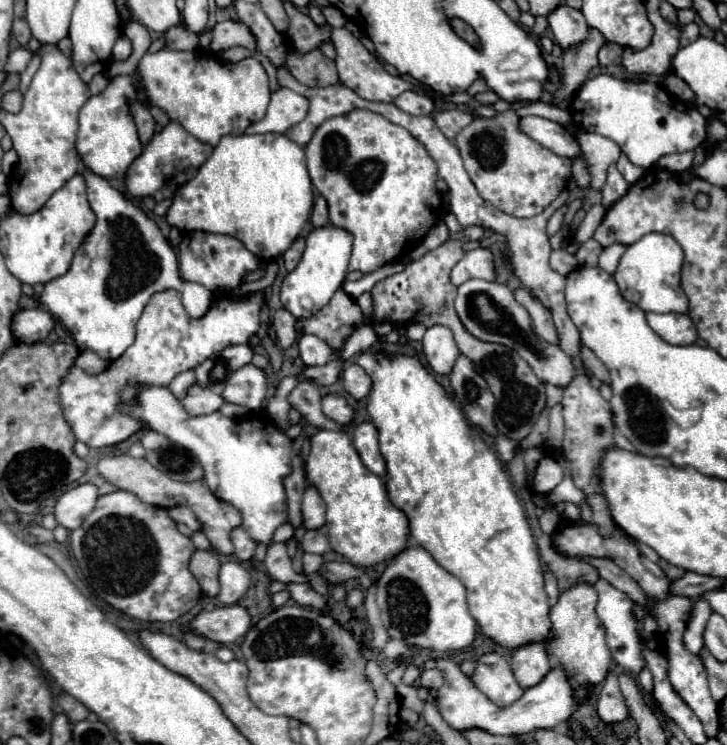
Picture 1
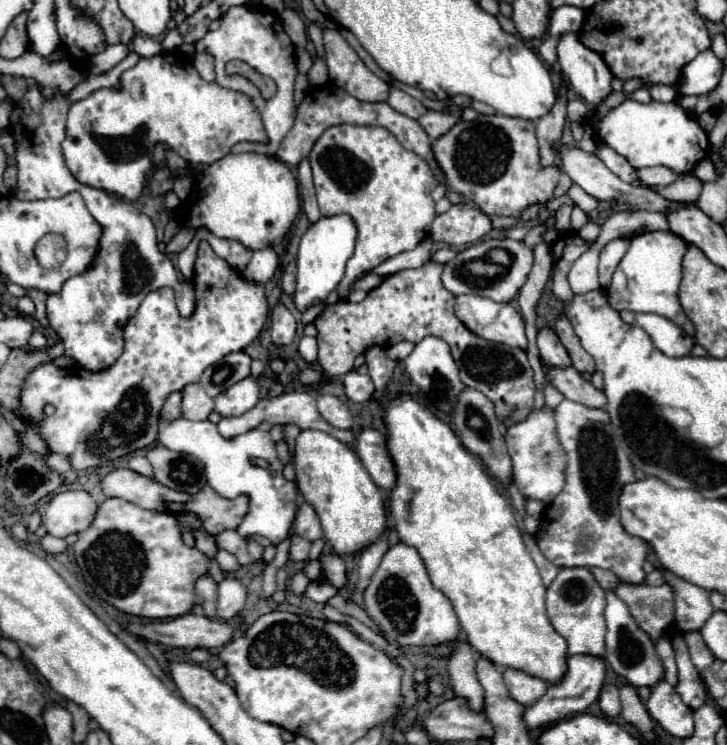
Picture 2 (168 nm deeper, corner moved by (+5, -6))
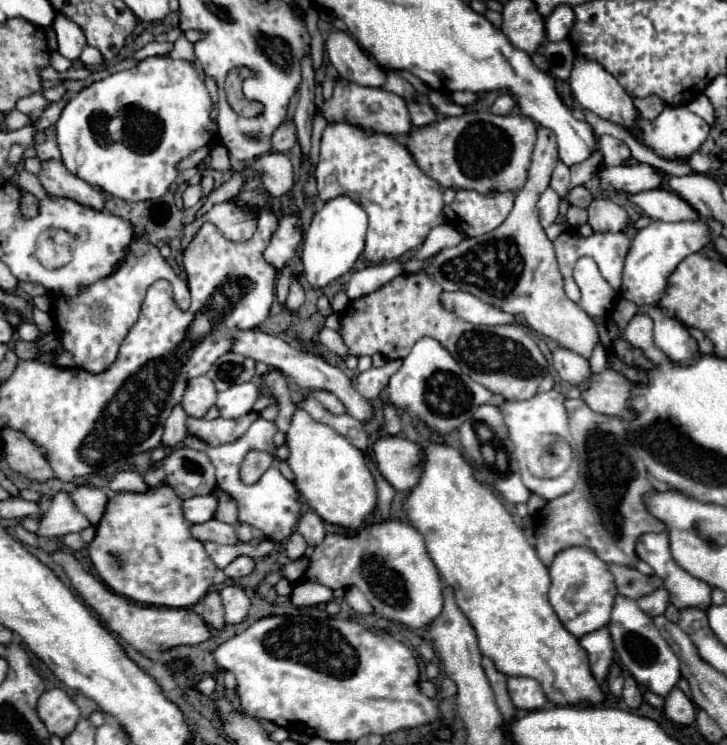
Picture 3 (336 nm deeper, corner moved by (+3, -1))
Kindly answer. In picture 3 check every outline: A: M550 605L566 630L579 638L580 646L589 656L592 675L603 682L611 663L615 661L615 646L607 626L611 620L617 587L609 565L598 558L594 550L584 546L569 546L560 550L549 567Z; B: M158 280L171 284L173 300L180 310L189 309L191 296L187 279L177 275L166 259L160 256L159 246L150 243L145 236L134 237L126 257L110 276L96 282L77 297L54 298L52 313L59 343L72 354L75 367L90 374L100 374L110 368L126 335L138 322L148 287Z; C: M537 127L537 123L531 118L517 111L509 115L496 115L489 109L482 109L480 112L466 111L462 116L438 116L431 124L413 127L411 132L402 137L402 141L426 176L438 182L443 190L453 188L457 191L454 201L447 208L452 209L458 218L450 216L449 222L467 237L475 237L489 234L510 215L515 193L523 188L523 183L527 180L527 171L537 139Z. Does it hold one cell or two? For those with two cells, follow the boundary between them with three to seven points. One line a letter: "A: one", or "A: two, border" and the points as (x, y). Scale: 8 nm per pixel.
A: two, border (606, 624), (604, 627), (585, 633), (579, 639)
B: one
C: two, border (456, 190), (471, 189), (485, 193), (499, 187), (502, 190), (510, 189), (515, 192)

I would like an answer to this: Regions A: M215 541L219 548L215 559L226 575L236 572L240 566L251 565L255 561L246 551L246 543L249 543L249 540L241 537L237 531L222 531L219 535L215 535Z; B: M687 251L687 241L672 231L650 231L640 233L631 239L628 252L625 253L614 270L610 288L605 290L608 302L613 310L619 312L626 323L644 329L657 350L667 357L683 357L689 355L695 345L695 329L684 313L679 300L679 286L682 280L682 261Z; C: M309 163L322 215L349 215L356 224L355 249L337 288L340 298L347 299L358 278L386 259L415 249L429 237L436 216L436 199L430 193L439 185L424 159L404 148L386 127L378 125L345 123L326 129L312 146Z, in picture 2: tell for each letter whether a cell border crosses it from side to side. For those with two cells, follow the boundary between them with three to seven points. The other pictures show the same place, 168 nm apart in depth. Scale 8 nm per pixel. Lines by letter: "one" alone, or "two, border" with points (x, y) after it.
A: two, border (219, 548), (227, 550), (240, 565)
B: two, border (618, 311), (626, 309), (636, 312), (660, 314), (669, 318), (693, 337)
C: one

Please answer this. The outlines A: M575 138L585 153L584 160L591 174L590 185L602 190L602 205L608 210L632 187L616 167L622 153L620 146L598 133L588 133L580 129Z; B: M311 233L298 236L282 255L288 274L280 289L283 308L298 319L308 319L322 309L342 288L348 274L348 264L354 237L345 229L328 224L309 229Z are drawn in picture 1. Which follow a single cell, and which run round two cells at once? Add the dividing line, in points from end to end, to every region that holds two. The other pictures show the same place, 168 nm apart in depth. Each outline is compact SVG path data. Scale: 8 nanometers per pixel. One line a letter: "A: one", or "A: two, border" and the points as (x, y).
A: two, border (615, 164), (611, 164), (607, 168), (606, 179), (602, 189)
B: two, border (304, 236), (305, 245), (300, 259), (294, 269), (288, 272)

